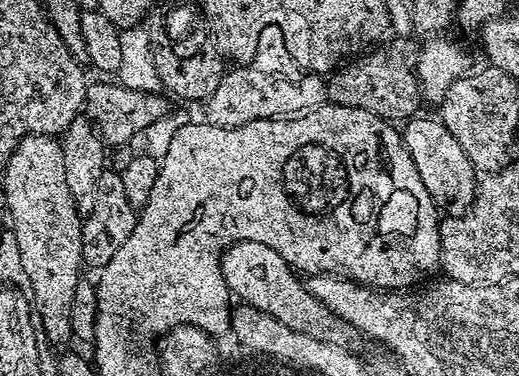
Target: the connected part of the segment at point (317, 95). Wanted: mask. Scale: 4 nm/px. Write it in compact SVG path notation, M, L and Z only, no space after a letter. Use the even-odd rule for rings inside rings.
M242 64L226 71L219 82L215 94L204 105L204 119L216 128L245 128L260 120L298 120L301 116L319 110L327 103L327 84L316 72L299 70L299 80L295 86L287 84L257 84L251 76L251 66Z

